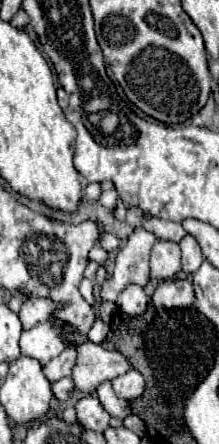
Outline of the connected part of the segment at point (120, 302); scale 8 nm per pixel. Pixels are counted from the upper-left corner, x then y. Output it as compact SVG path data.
M128 284L120 294L118 294L118 300L116 300L116 306L128 314L128 316L138 316L146 310L146 304L148 304L148 296L144 292L142 286L138 284Z

